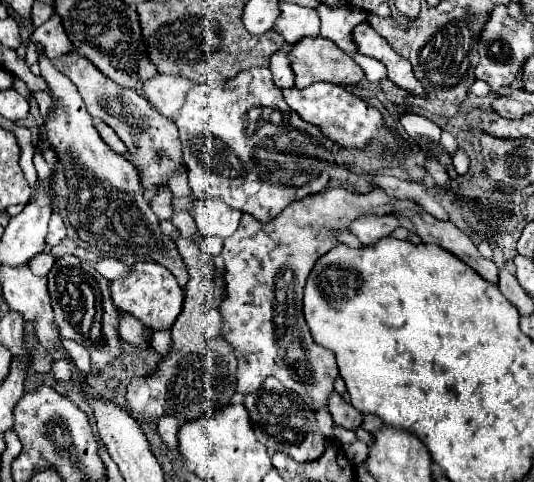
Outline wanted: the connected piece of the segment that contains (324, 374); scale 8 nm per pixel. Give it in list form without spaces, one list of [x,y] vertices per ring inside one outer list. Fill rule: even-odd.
[[[329,188],[319,194],[311,194],[301,198],[299,202],[291,202],[287,210],[275,222],[255,222],[249,214],[241,216],[239,228],[227,240],[223,240],[221,256],[225,260],[225,298],[219,304],[219,312],[223,318],[221,336],[233,346],[237,358],[237,386],[235,392],[251,394],[257,392],[261,382],[267,376],[275,376],[287,388],[299,392],[303,400],[311,406],[327,406],[327,398],[333,392],[333,382],[339,376],[339,368],[335,362],[335,354],[323,346],[309,348],[315,344],[309,328],[303,318],[301,302],[303,302],[303,286],[305,280],[315,266],[317,258],[327,254],[333,246],[337,246],[337,232],[349,230],[349,224],[363,216],[405,216],[409,218],[423,244],[437,244],[443,250],[461,258],[467,266],[471,266],[485,280],[497,284],[499,274],[497,266],[483,258],[477,246],[451,222],[441,222],[421,206],[409,200],[389,198],[383,190],[371,190],[369,194],[355,194],[343,188]],[[283,340],[299,340],[281,344]],[[289,358],[303,358],[303,380],[297,380],[295,362]]]

